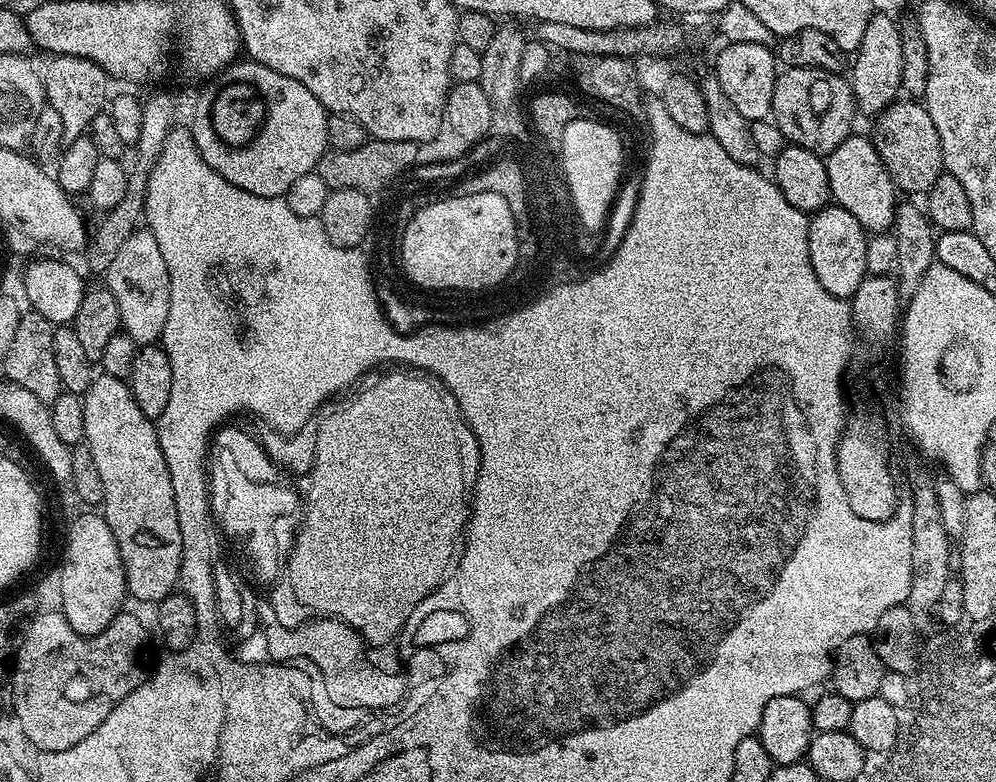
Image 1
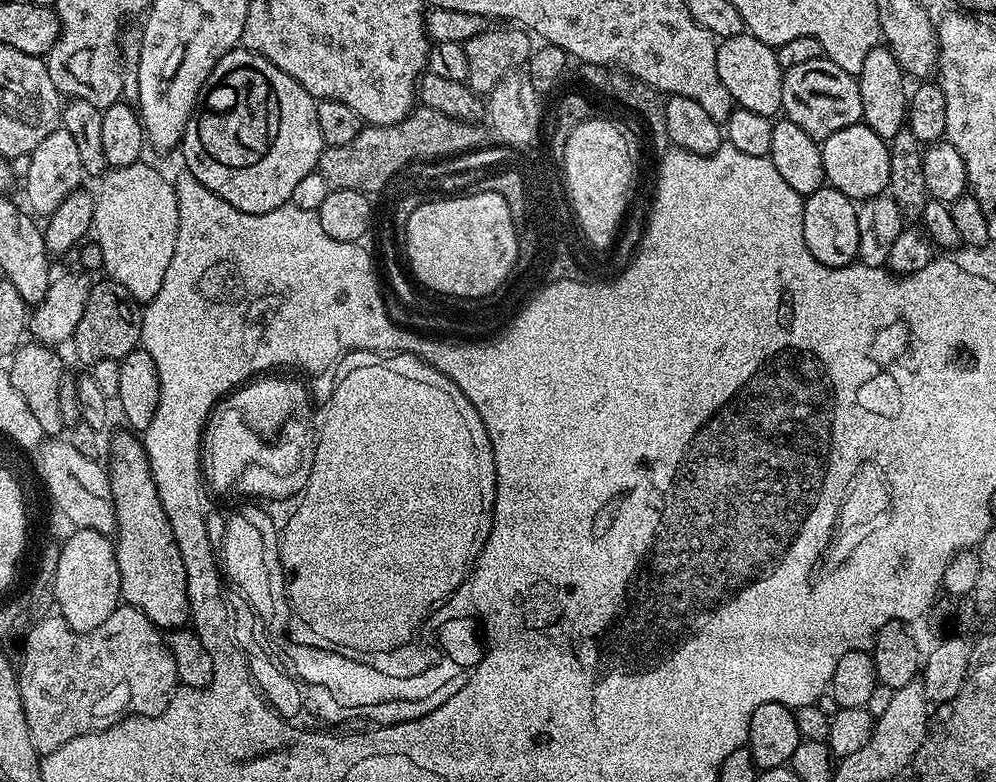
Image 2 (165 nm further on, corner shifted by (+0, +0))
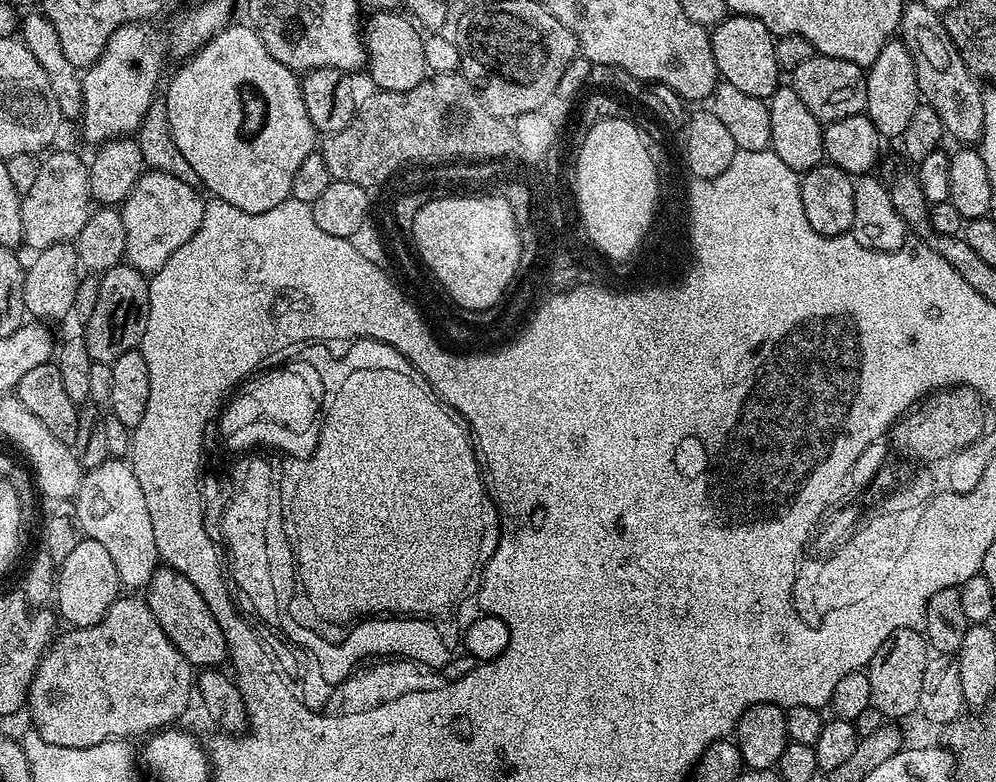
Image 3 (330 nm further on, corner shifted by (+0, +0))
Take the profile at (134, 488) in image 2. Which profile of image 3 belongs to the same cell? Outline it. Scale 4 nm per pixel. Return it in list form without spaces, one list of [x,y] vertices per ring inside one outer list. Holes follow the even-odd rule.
[[[157,567],[148,583],[146,599],[154,618],[158,618],[158,626],[166,630],[166,638],[174,642],[176,649],[185,656],[189,664],[203,670],[223,665],[228,660],[228,647],[222,626],[214,622],[214,614],[210,614],[210,606],[202,602],[202,594],[194,590],[194,582],[182,578],[182,574],[178,574],[173,568]]]

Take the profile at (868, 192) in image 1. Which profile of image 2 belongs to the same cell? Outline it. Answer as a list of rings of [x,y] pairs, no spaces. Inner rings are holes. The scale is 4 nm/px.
[[[851,124],[846,126],[846,130],[838,130],[838,134],[830,134],[830,138],[820,144],[820,153],[825,181],[846,194],[846,198],[863,202],[888,192],[891,172],[889,145],[881,136],[874,134],[868,124]]]

